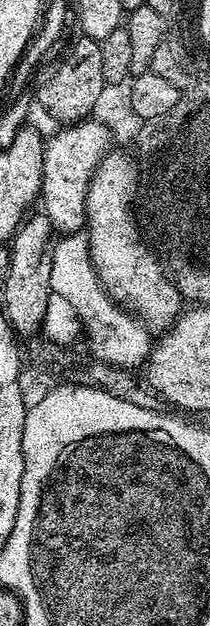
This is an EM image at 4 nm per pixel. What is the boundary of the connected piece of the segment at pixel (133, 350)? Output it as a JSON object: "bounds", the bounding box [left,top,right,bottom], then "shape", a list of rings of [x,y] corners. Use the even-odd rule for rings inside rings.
{"bounds":[51,233,152,368],"shape":[[[86,233],[68,234],[54,243],[51,252],[51,293],[73,304],[73,312],[77,312],[85,338],[87,334],[87,346],[91,349],[92,359],[107,362],[116,368],[144,365],[151,353],[152,337],[138,318],[122,309],[114,298],[107,295],[91,262],[91,247],[87,245]]]}

